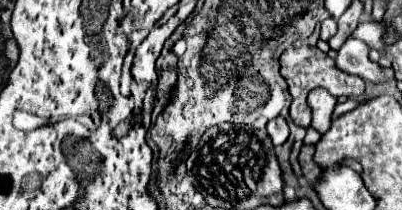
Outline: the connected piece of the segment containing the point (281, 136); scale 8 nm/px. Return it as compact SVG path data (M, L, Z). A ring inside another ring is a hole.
M282 117L272 119L268 123L268 135L270 135L274 145L282 145L288 139L288 125L286 125L286 121Z

